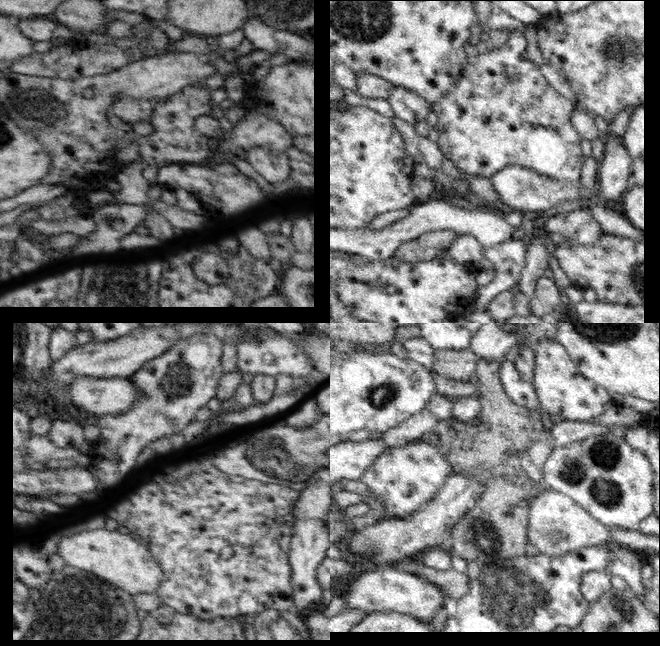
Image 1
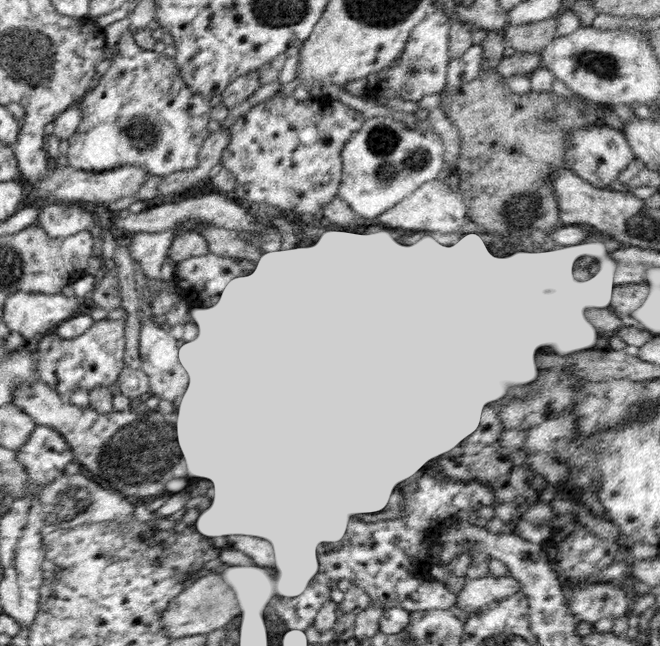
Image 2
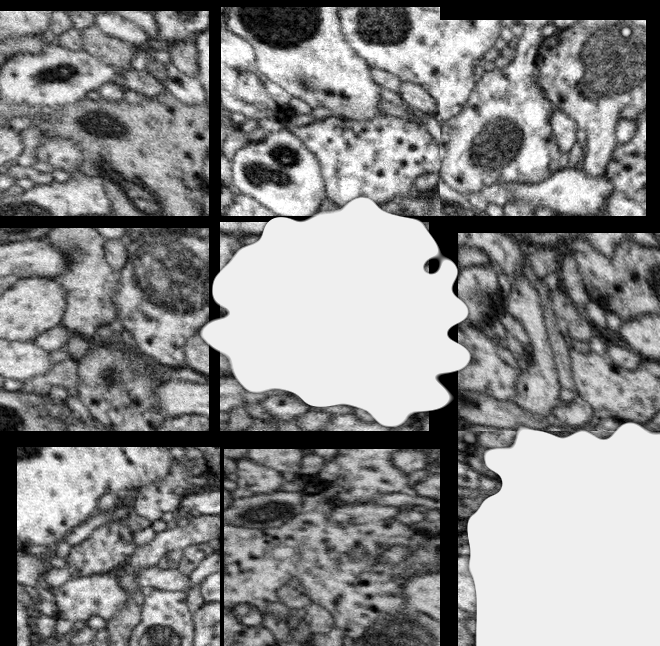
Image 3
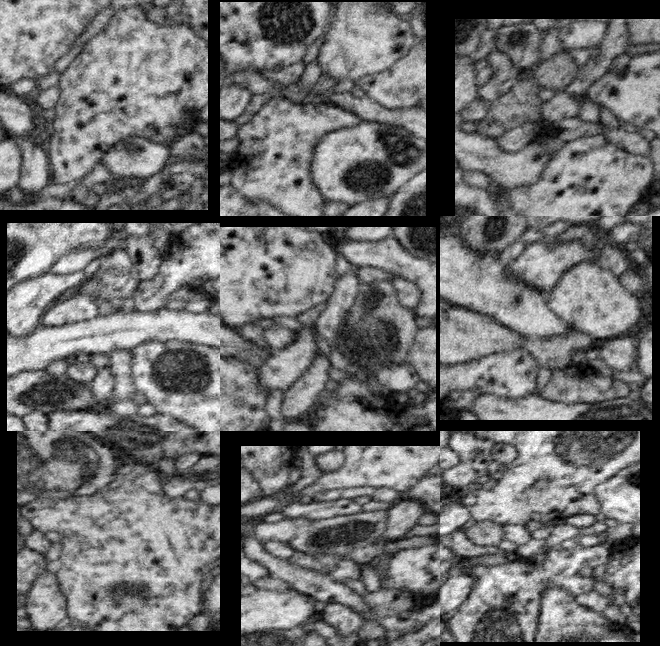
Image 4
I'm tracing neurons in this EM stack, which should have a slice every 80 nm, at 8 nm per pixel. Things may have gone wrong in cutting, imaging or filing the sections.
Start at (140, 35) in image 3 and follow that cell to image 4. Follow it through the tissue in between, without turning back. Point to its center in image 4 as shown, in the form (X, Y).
(584, 35)

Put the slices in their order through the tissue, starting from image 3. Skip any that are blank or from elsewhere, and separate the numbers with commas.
3, 2, 1, 4

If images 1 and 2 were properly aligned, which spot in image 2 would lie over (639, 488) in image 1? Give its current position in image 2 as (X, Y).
(352, 172)

